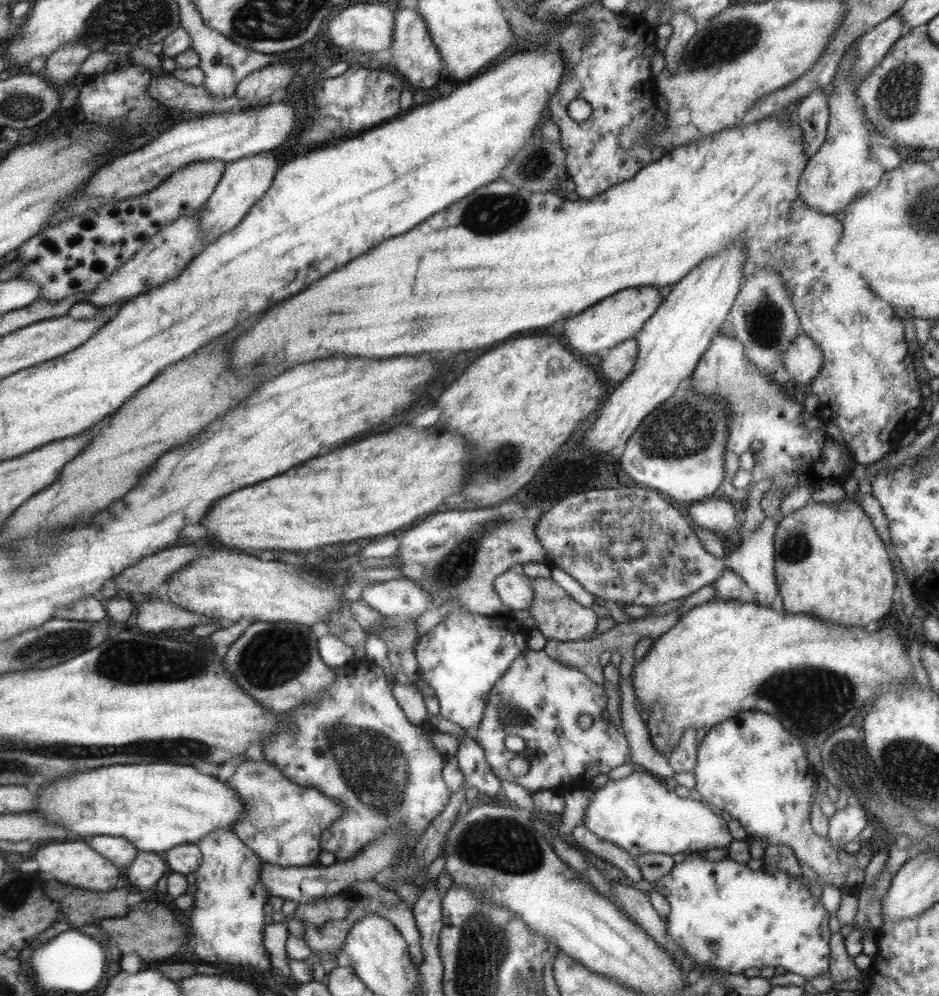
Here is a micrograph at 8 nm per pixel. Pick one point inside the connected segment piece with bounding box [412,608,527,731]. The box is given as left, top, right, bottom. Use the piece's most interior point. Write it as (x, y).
(460, 658)

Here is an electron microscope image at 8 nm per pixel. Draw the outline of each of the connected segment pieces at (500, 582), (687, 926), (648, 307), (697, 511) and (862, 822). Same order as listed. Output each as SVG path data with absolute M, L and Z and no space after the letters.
M507 569L503 574L495 577L492 587L499 597L499 601L509 608L509 612L529 608L533 600L531 578L512 569Z
M696 851L685 854L681 863L674 864L665 876L650 885L670 906L669 914L664 917L666 933L678 942L686 957L691 957L694 967L719 967L739 974L752 966L759 969L781 966L786 972L806 979L830 978L827 910L811 897L807 886L784 871L770 866L752 870L745 863L731 861L727 856L710 862Z
M652 286L625 289L589 306L579 314L567 317L563 322L563 338L568 348L581 352L584 357L604 353L624 340L634 338L642 324L653 314L660 303L661 295Z
M709 500L697 502L688 510L689 520L694 527L701 527L709 531L733 530L737 527L735 521L735 504L730 500Z
M846 804L828 818L828 842L835 849L842 849L851 842L867 824L867 814L857 805Z

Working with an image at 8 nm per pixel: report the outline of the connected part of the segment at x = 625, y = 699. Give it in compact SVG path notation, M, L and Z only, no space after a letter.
M619 677L618 689L618 696L620 696L618 712L622 730L629 746L630 762L637 766L637 769L645 770L671 783L674 770L667 760L667 755L660 753L653 747L646 722L635 710L634 692L631 684L625 678Z

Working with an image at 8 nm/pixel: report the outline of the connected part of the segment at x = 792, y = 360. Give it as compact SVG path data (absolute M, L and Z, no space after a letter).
M803 332L797 333L783 357L782 368L787 377L808 386L816 377L823 360L820 348Z

